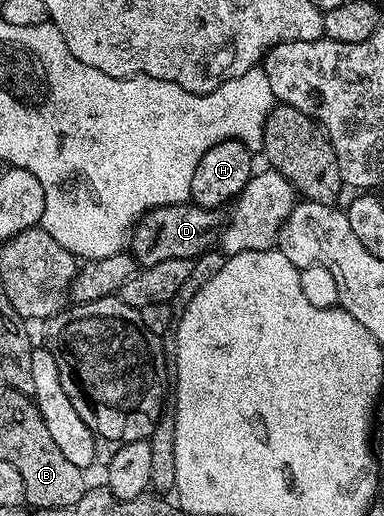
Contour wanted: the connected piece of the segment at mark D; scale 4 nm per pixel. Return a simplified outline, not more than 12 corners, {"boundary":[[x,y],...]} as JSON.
{"boundary":[[189,201],[149,210],[132,231],[139,267],[199,258],[221,209]]}

